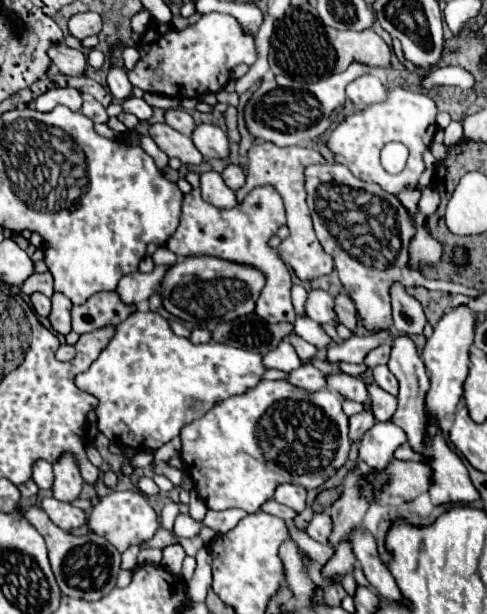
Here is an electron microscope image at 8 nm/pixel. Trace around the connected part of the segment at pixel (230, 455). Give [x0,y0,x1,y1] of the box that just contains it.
[181,380,351,514]

